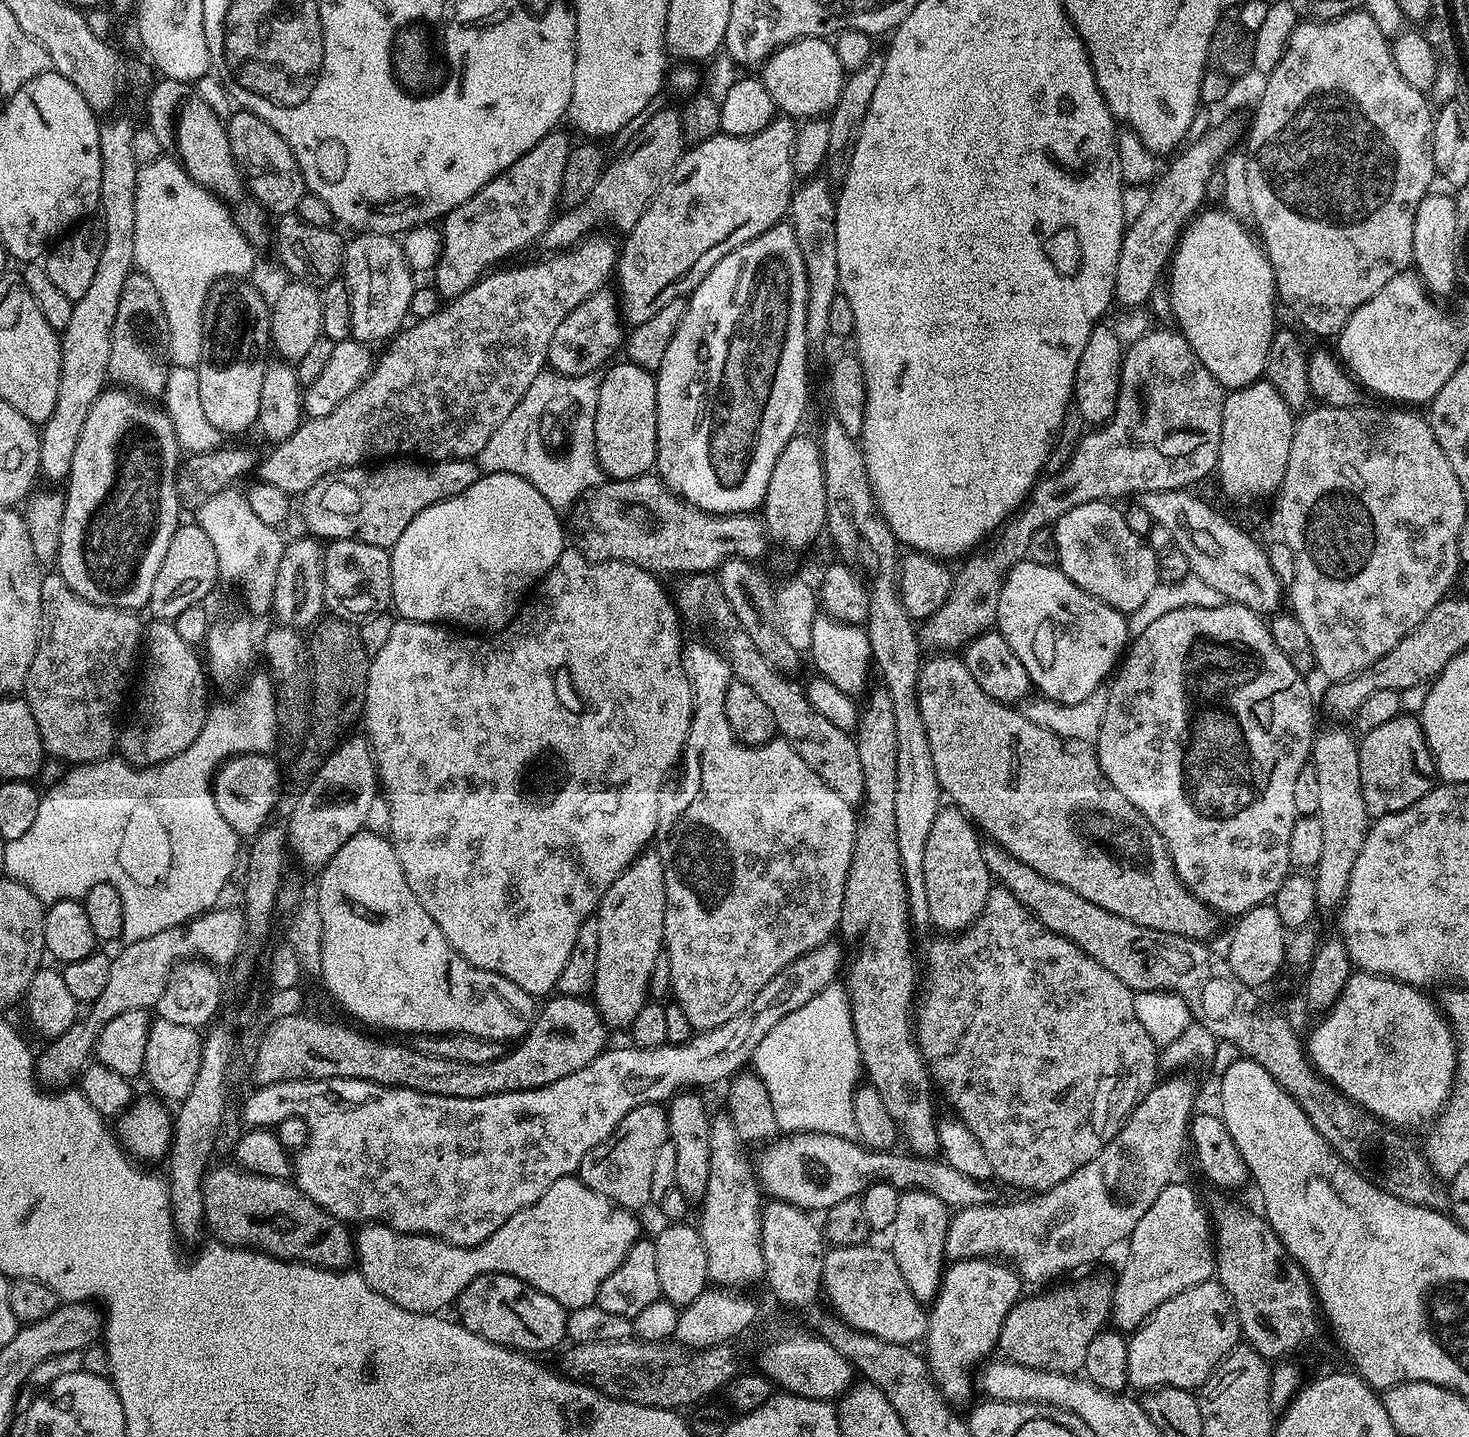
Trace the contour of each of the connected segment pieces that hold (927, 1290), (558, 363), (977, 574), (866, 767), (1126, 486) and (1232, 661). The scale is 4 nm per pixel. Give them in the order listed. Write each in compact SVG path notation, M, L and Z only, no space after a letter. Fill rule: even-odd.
M901 1191L898 1202L898 1218L891 1229L892 1244L890 1251L894 1262L898 1262L898 1270L902 1270L902 1278L906 1278L906 1286L910 1286L910 1294L922 1305L928 1306L940 1294L940 1284L944 1281L946 1271L946 1236L950 1219L950 1208L935 1196L934 1192Z
M598 290L593 296L582 301L577 308L570 310L570 314L562 318L562 326L554 330L550 364L555 371L562 372L566 376L593 373L596 370L594 368L603 369L613 359L611 356L615 354L616 347L619 344L621 347L626 336L625 329L620 329L622 312L618 307L617 297L615 295L612 297L610 293L604 291Z
M1000 548L994 549L989 556L976 555L969 555L963 561L964 569L955 577L946 602L942 602L939 610L930 613L919 625L918 640L925 649L936 648L932 650L940 654L963 649L975 636L980 636L995 625L998 598L1010 560L1004 557L1004 552Z
M888 698L882 699L881 704L872 704L867 709L863 709L860 717L860 726L855 733L854 739L856 749L858 750L858 758L862 762L862 778L864 779L864 798L862 801L862 811L858 816L856 825L856 841L854 842L854 854L850 864L850 874L846 884L846 894L844 895L844 910L847 913L846 923L843 925L842 932L848 936L864 935L864 941L860 944L860 953L856 957L851 957L850 968L852 964L852 973L846 979L847 987L850 989L850 999L852 1002L852 1021L856 1027L856 1037L860 1043L860 1054L862 1059L863 1069L872 1075L870 1084L876 1088L878 1094L882 1096L882 1100L886 1104L886 1109L890 1112L890 1118L899 1128L899 1135L904 1140L908 1139L907 1146L915 1155L921 1157L935 1157L941 1151L940 1138L936 1125L938 1123L938 1115L932 1109L932 1092L934 1088L933 1081L930 1079L930 1073L925 1065L923 1057L920 1055L919 1048L916 1047L914 1032L910 1027L910 1009L914 1004L914 996L912 1000L912 936L908 933L910 929L910 917L908 914L908 895L906 894L906 882L904 881L904 871L902 870L902 858L898 854L898 838L896 837L896 823L894 822L894 790L898 790L898 750L896 749L896 726L894 724L894 714L892 713L892 701Z
M1150 330L1145 336L1138 338L1138 342L1127 345L1120 375L1120 393L1112 417L1095 430L1081 436L1067 464L1053 471L1053 476L1045 475L1037 483L1024 507L1003 529L1005 536L1012 544L1026 546L1034 530L1055 525L1056 520L1062 518L1066 510L1074 510L1074 506L1095 500L1112 502L1117 499L1115 496L1128 496L1131 492L1169 492L1175 488L1196 486L1192 484L1206 479L1211 472L1213 475L1220 462L1225 395L1225 388L1214 378L1214 374L1210 374L1210 370L1206 370L1206 366L1202 366L1198 354L1194 354L1184 335L1176 330Z
M1227 602L1222 606L1215 606L1214 609L1187 607L1173 610L1155 620L1131 641L1126 655L1119 661L1107 685L1108 701L1100 733L1094 741L1094 751L1100 759L1100 766L1113 784L1137 797L1145 796L1160 811L1159 823L1162 825L1164 838L1168 841L1168 848L1172 851L1176 871L1187 881L1193 892L1209 892L1210 895L1217 896L1220 901L1214 906L1219 913L1243 914L1257 904L1271 901L1278 886L1282 886L1289 874L1292 864L1290 834L1294 831L1294 822L1298 815L1294 806L1294 782L1304 765L1309 763L1314 743L1312 692L1308 689L1307 682L1306 676L1299 673L1290 664L1286 654L1275 645L1265 617L1241 604Z

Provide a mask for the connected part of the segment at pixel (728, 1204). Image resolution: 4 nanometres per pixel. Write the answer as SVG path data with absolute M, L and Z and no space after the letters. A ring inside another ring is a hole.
M721 1112L711 1121L710 1182L706 1184L698 1227L706 1246L709 1281L721 1288L744 1290L747 1284L765 1279L760 1237L762 1189L747 1158L735 1150L740 1136L731 1117Z

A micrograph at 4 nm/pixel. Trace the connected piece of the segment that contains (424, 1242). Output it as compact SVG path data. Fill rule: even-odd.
M575 1175L563 1176L558 1178L558 1182L554 1182L554 1186L550 1186L550 1190L546 1190L546 1194L542 1194L542 1198L538 1198L538 1202L534 1202L529 1208L524 1208L518 1214L514 1214L502 1226L498 1226L498 1230L494 1230L494 1234L490 1234L490 1238L486 1238L486 1242L482 1242L473 1248L458 1248L454 1244L447 1244L444 1240L437 1240L435 1236L422 1236L415 1232L396 1232L393 1228L387 1228L385 1224L365 1224L355 1233L354 1243L356 1246L356 1264L358 1271L363 1276L364 1281L369 1284L378 1294L382 1294L386 1298L390 1298L390 1302L394 1302L402 1310L407 1312L423 1312L425 1314L436 1314L444 1308L455 1302L462 1294L462 1290L466 1290L466 1286L470 1286L470 1282L474 1282L474 1278L485 1276L491 1272L505 1272L514 1278L518 1278L522 1282L526 1282L530 1286L534 1286L538 1290L542 1290L542 1294L550 1294L550 1298L554 1298L558 1302L562 1302L562 1306L569 1310L581 1308L587 1304L596 1303L596 1295L602 1286L602 1282L606 1282L606 1278L610 1278L610 1274L614 1274L614 1270L618 1270L618 1266L622 1262L622 1258L626 1258L626 1254L630 1250L630 1246L634 1246L636 1241L641 1239L640 1224L636 1221L637 1213L627 1208L621 1208L619 1204L611 1201L608 1197L600 1192L596 1192L590 1186L586 1186L584 1181Z

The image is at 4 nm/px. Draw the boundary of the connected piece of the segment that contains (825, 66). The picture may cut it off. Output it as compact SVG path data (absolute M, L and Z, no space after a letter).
M807 36L782 44L762 65L762 79L777 109L788 118L820 118L831 113L844 89L846 73L838 60L835 43Z

